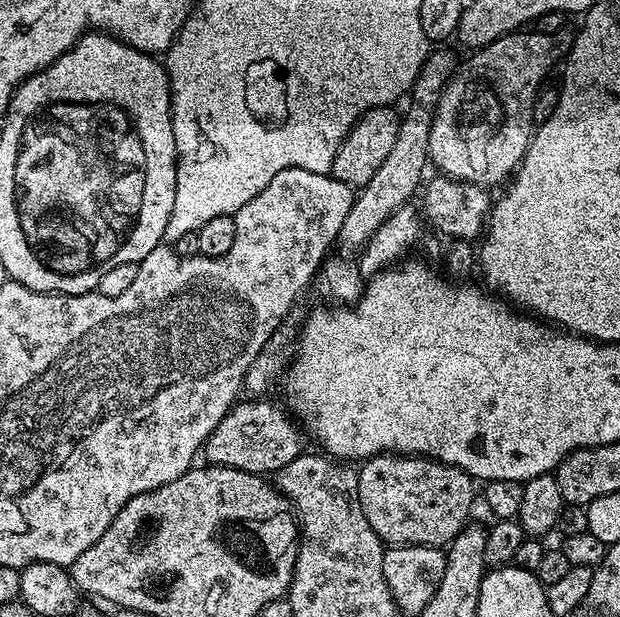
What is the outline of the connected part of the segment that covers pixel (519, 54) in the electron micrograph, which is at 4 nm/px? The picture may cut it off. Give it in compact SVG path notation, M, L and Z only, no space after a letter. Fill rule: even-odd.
M513 32L504 34L498 40L494 40L488 46L481 46L469 56L465 62L459 63L458 69L448 79L444 90L440 93L440 99L436 105L436 115L434 116L434 124L430 130L430 144L428 145L428 157L431 165L437 166L441 175L456 178L459 182L463 182L470 186L483 186L485 188L493 188L500 181L511 179L515 175L521 160L524 158L524 153L528 151L528 145L534 133L534 121L532 122L532 113L536 110L536 93L540 90L540 85L544 82L544 77L548 74L548 69L556 62L556 57L559 56L560 50L556 47L557 39L550 34L538 34L535 32Z

